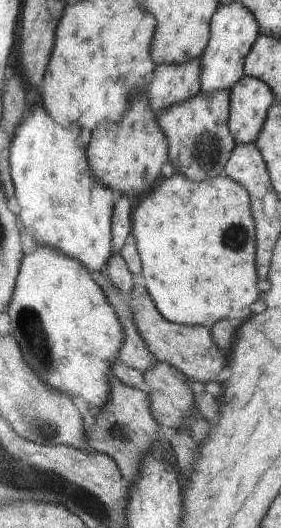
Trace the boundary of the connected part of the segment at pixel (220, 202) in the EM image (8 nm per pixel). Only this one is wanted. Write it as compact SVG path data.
M169 171L165 180L137 204L132 234L142 262L144 287L148 289L156 308L165 319L182 325L204 326L211 330L223 318L249 318L249 306L259 298L259 290L255 288L256 228L250 202L245 188L227 175L217 175L197 182L189 180L183 173Z

